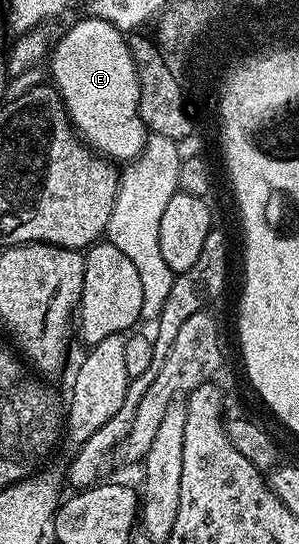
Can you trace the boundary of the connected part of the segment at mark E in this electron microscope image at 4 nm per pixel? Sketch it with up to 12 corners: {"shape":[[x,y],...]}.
{"shape":[[78,20],[50,51],[76,134],[109,161],[149,136],[125,32]]}

